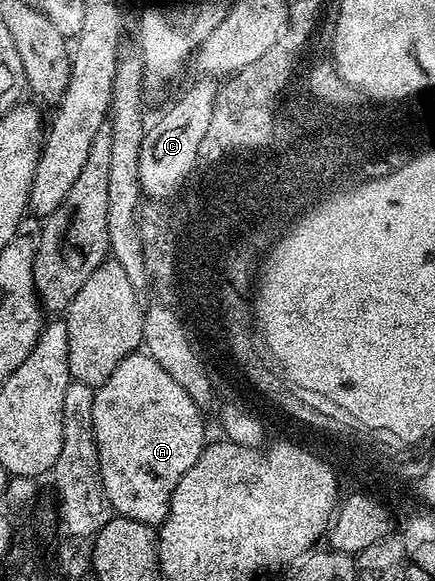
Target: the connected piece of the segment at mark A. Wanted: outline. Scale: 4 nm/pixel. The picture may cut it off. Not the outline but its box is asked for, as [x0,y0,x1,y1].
[91,352,207,528]

